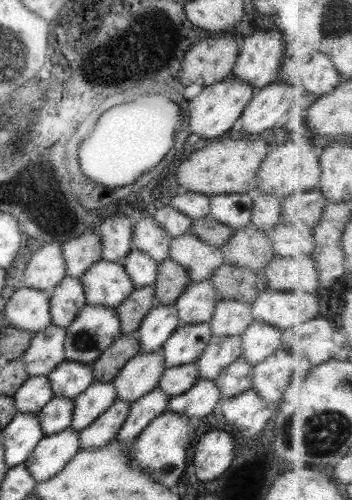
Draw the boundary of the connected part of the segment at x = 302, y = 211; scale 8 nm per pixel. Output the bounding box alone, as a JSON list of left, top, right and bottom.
[281,189,327,228]

